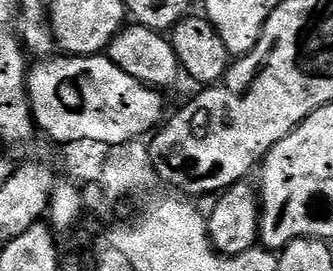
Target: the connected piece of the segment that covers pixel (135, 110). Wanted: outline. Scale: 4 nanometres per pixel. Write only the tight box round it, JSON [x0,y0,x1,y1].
[28,55,165,147]

